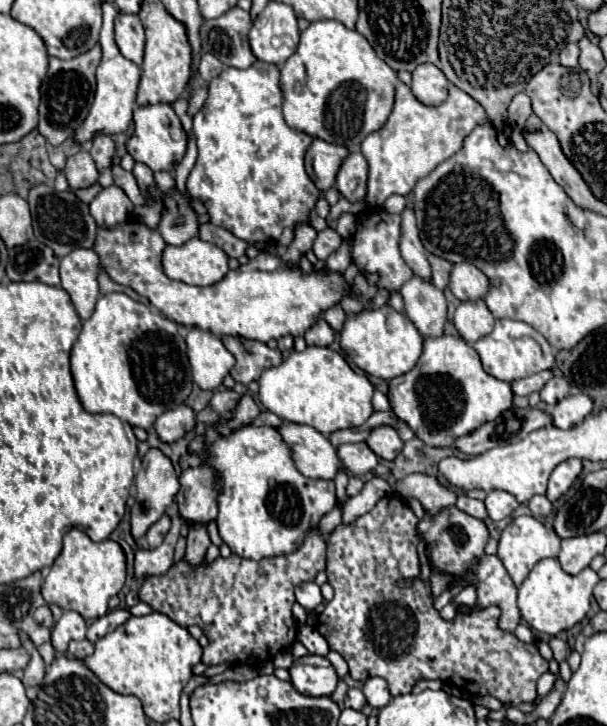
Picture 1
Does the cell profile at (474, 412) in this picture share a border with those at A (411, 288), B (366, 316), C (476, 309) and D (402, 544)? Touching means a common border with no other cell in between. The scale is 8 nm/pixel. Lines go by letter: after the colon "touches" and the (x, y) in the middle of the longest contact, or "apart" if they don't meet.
A: touches (433, 336)
B: touches (414, 365)
C: touches (465, 339)
D: apart

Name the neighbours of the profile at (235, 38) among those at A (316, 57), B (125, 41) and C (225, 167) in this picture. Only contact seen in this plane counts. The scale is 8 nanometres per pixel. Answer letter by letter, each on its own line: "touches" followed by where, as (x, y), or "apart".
A: apart
B: apart
C: touches (242, 68)

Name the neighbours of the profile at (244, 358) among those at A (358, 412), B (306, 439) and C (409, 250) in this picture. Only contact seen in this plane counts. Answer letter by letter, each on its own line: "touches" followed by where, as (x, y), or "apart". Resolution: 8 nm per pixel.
A: touches (271, 367)
B: apart
C: apart

